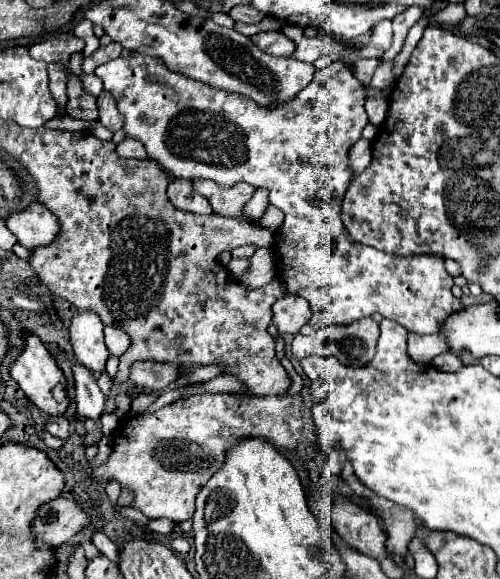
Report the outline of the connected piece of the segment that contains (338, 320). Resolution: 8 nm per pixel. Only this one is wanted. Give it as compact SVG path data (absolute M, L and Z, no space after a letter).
M380 20L374 26L368 44L360 44L346 58L334 60L324 70L316 70L314 80L292 102L288 102L288 106L276 110L264 110L250 98L240 98L240 94L212 90L184 74L170 72L160 60L144 54L132 54L128 58L120 56L96 68L98 78L104 82L104 92L112 94L116 100L126 136L142 142L146 154L176 178L210 178L220 186L248 182L254 188L262 186L270 190L272 204L286 216L286 230L282 224L272 248L280 272L278 278L290 294L308 300L312 310L308 324L316 330L330 324L348 324L378 312L384 318L402 324L408 332L436 334L440 332L440 318L452 314L452 310L460 310L462 304L452 293L454 281L444 270L444 258L392 258L376 248L352 242L340 218L340 202L352 176L348 150L362 138L362 128L368 124L368 114L364 110L368 92L350 68L362 58L384 54L392 46L392 34L392 20Z

